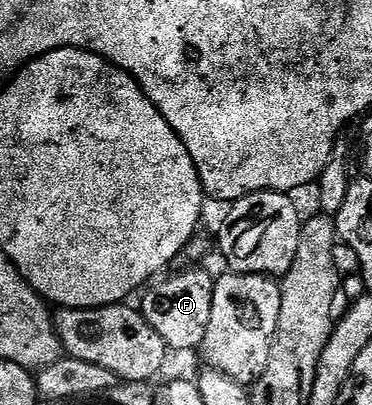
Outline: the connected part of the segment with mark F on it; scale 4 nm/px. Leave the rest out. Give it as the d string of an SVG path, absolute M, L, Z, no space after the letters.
M203 265L187 266L191 267L185 268L184 271L172 270L156 278L142 292L144 295L141 312L144 319L157 331L172 352L202 348L205 329L209 329L209 312L213 309L216 276L199 267Z

